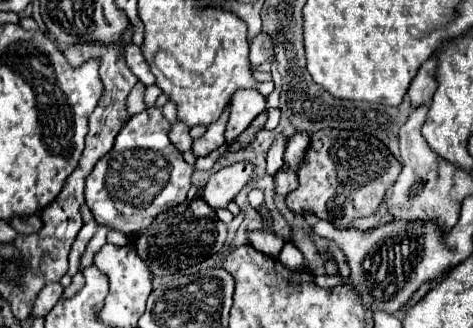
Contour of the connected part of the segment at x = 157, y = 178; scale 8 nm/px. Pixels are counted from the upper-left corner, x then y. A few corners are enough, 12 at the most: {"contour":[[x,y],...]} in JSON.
{"contour":[[161,107],[129,117],[87,177],[127,235],[187,199],[195,167]]}

